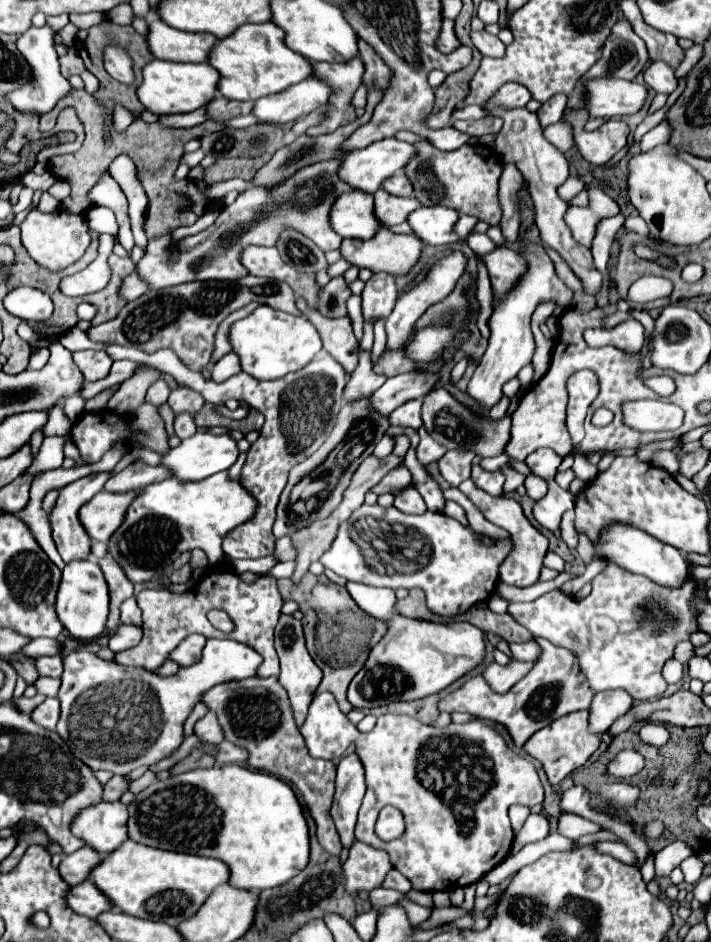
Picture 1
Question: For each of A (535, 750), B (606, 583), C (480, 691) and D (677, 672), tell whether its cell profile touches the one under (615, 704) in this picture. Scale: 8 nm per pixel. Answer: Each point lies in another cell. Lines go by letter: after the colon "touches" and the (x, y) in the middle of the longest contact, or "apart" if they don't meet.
A: touches (589, 726)
B: touches (616, 689)
C: touches (591, 700)
D: apart

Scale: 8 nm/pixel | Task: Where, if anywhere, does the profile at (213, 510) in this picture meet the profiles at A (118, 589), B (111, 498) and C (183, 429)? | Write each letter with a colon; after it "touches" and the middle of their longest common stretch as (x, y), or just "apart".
A: touches (121, 568)
B: touches (124, 516)
C: apart

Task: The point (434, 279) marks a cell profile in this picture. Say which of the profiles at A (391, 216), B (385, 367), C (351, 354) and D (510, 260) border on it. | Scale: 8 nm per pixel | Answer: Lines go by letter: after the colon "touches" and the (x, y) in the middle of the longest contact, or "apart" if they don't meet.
A: apart
B: touches (396, 349)
C: apart
D: apart

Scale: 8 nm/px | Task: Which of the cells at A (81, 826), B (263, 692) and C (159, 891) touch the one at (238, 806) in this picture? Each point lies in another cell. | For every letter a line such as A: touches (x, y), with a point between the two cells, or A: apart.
A: touches (127, 821)
B: touches (281, 779)
C: touches (185, 852)

